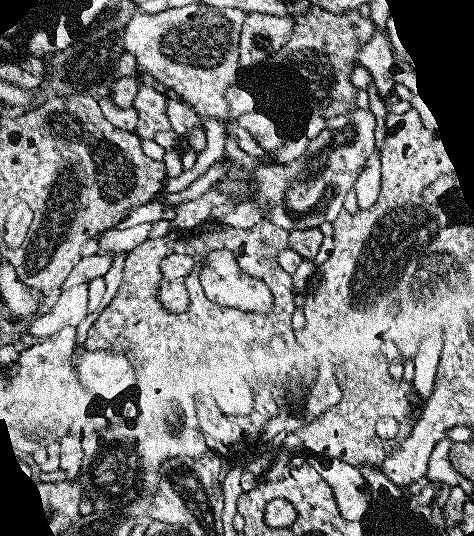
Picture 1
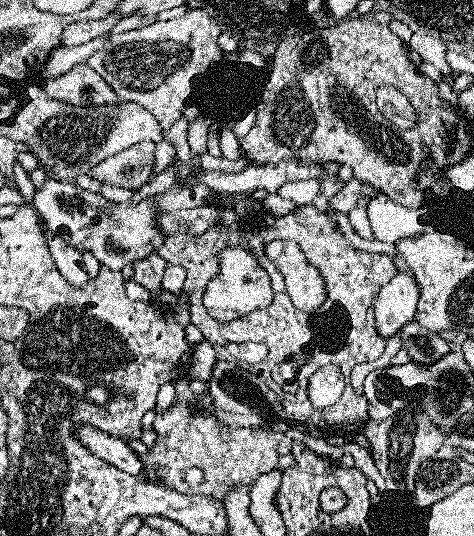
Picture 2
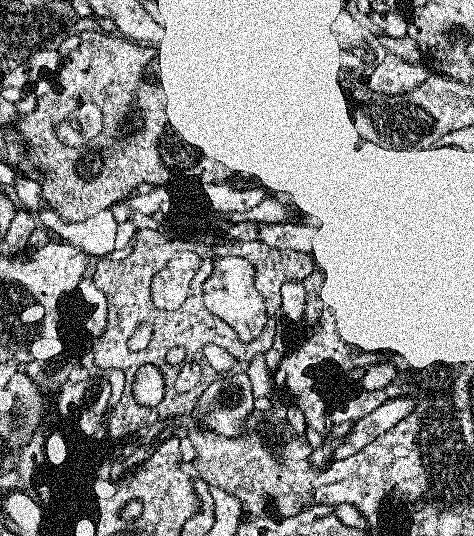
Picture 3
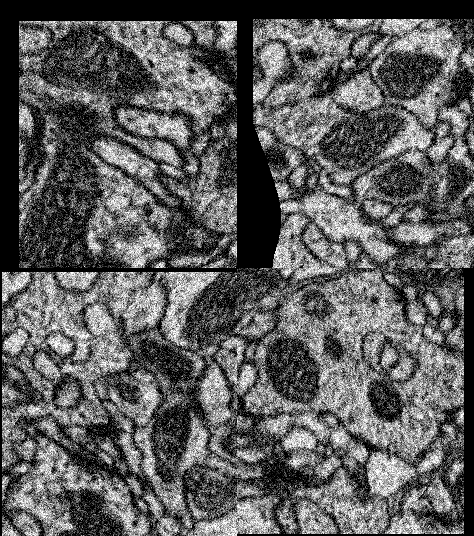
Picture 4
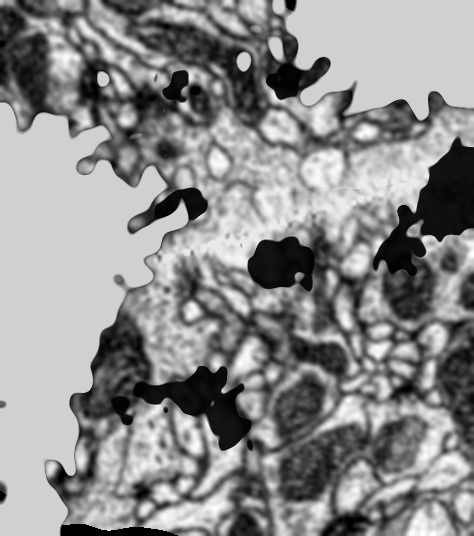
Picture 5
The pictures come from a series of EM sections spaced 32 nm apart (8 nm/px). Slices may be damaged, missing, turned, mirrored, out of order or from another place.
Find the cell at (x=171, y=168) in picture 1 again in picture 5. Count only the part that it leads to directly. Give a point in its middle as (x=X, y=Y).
(x=377, y=350)

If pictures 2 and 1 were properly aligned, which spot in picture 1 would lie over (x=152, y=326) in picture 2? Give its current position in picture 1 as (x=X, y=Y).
(x=327, y=293)

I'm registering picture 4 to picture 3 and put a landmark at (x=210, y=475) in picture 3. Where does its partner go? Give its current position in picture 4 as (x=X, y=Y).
(x=7, y=469)

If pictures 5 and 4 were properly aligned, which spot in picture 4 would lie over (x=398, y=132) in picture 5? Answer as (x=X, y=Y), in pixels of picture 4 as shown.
(x=446, y=434)

